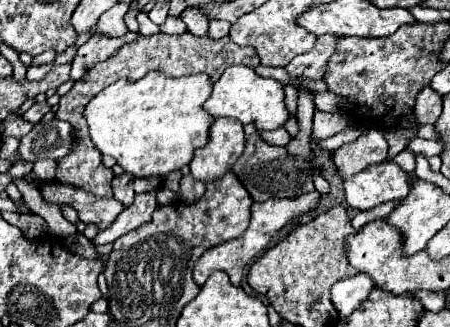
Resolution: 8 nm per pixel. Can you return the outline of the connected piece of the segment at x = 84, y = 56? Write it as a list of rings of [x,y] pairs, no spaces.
[[[129,32],[119,38],[93,33],[91,39],[77,49],[77,55],[71,63],[71,81],[79,81],[91,67],[95,67],[97,63],[113,57],[115,51],[121,49],[121,45],[137,41],[139,36],[140,33],[136,32]]]

